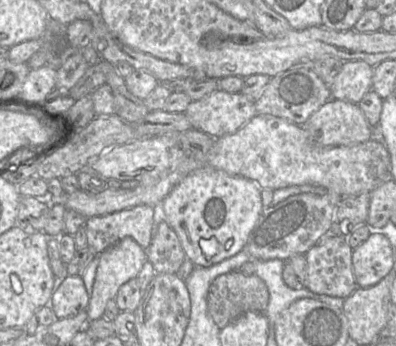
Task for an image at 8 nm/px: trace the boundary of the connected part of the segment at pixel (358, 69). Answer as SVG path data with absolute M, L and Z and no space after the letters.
M361 60L344 62L333 83L329 85L331 99L358 104L372 89L373 70L371 65Z

